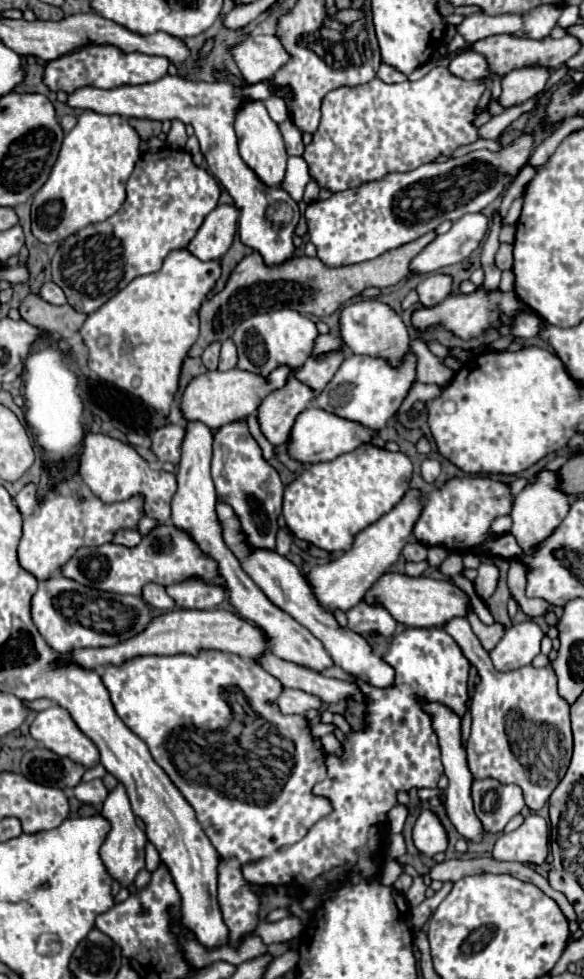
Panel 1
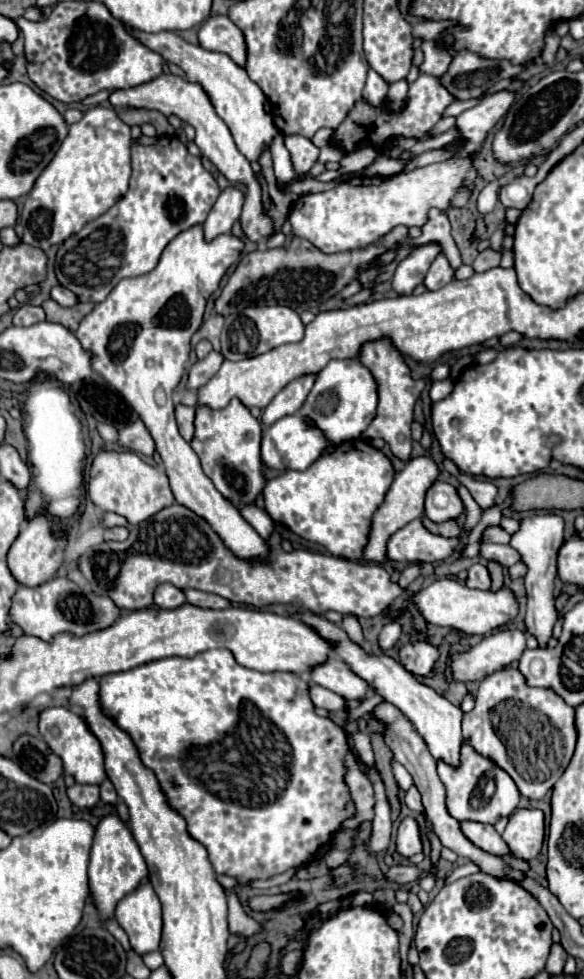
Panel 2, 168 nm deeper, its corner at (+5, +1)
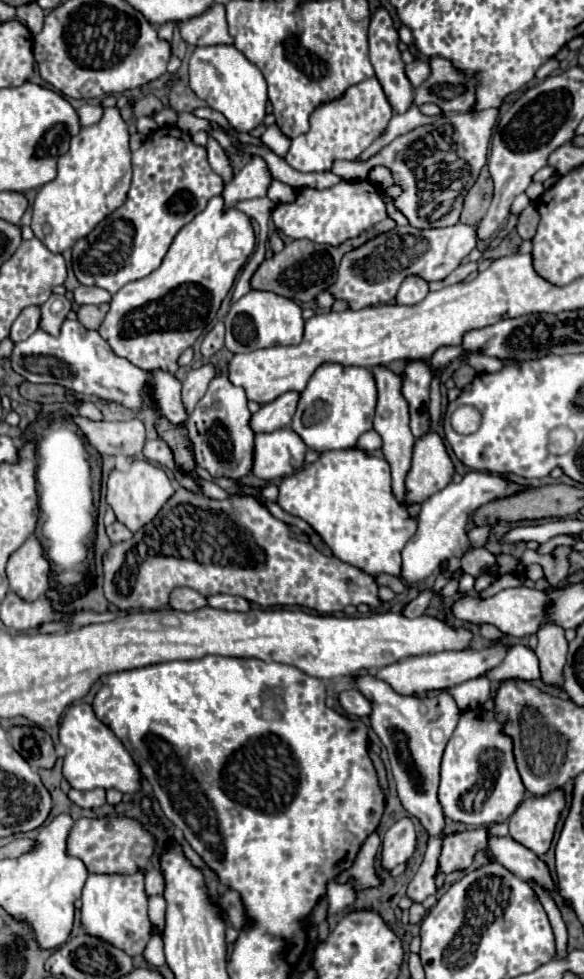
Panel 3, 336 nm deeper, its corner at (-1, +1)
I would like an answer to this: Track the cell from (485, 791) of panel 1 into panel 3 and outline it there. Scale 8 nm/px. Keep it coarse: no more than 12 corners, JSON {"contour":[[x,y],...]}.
{"contour":[[465,710],[441,760],[447,818],[507,822],[525,796],[511,738]]}

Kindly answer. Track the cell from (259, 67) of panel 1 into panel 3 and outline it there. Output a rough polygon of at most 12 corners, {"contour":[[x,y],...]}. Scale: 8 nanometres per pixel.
{"contour":[[225,6],[179,22],[189,46],[233,44]]}

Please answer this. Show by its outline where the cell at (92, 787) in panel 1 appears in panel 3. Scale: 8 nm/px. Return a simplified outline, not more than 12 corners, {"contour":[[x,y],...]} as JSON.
{"contour":[[71,788],[71,798],[79,808],[95,810],[105,804],[105,790],[89,792]]}

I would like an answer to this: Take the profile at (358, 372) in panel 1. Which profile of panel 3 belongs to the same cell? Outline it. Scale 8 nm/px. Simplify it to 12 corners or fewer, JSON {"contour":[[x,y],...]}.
{"contour":[[327,362],[291,430],[317,452],[373,428],[371,370]]}

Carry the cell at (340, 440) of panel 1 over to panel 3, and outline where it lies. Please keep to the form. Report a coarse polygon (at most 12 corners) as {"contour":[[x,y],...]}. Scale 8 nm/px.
{"contour":[[281,428],[255,436],[253,474],[277,480],[303,468],[307,446]]}

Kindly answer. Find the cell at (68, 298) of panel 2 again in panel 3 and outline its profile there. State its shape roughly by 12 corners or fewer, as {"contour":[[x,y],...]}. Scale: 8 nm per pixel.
{"contour":[[79,286],[73,300],[81,304],[109,302],[111,294],[97,286]]}

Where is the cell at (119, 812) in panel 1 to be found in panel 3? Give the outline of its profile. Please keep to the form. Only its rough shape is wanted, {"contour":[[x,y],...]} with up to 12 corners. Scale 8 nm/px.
{"contour":[[145,870],[89,874],[81,922],[129,956],[151,938]]}

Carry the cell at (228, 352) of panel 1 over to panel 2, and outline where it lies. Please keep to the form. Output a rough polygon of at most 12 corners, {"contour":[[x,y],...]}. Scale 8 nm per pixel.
{"contour":[[209,352],[189,370],[187,390],[199,390],[217,374],[223,356]]}

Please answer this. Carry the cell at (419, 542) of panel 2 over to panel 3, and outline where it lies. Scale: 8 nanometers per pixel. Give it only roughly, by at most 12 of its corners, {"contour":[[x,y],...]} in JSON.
{"contour":[[323,452],[277,504],[339,560],[399,576],[417,520],[389,462]]}

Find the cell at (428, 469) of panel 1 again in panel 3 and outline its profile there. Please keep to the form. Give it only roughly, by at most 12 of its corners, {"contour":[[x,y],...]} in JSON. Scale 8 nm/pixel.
{"contour":[[469,472],[425,500],[403,550],[407,582],[469,548],[469,516],[523,486]]}

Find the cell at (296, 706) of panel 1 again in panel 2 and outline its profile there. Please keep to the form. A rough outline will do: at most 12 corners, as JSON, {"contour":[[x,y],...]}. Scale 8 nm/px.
{"contour":[[311,686],[311,700],[329,712],[347,710],[343,696]]}

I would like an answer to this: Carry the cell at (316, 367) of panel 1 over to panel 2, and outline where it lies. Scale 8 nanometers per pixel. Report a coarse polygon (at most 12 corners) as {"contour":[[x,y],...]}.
{"contour":[[313,374],[287,384],[263,410],[261,422],[291,416],[303,406]]}

